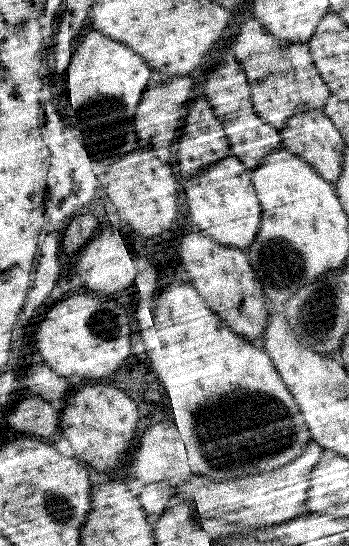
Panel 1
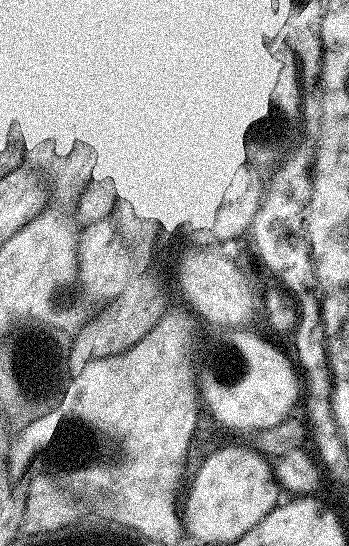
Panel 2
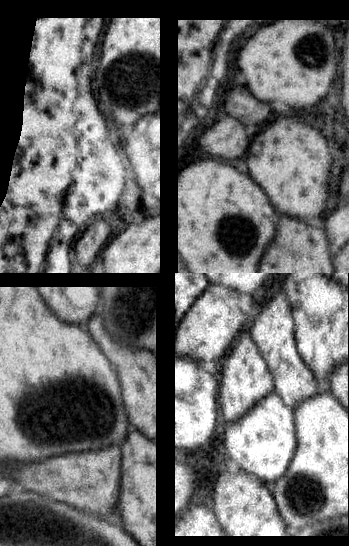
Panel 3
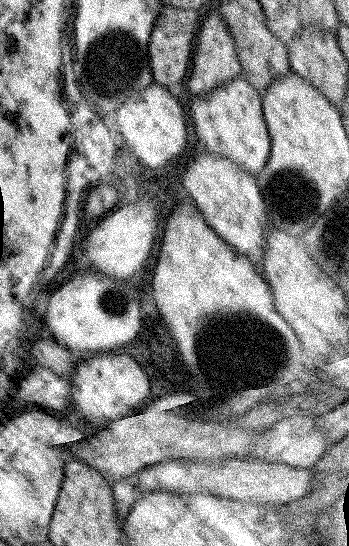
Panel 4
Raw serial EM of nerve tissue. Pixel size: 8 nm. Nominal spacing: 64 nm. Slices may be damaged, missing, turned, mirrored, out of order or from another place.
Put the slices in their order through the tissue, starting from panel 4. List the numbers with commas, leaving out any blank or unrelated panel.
4, 1, 3, 2

